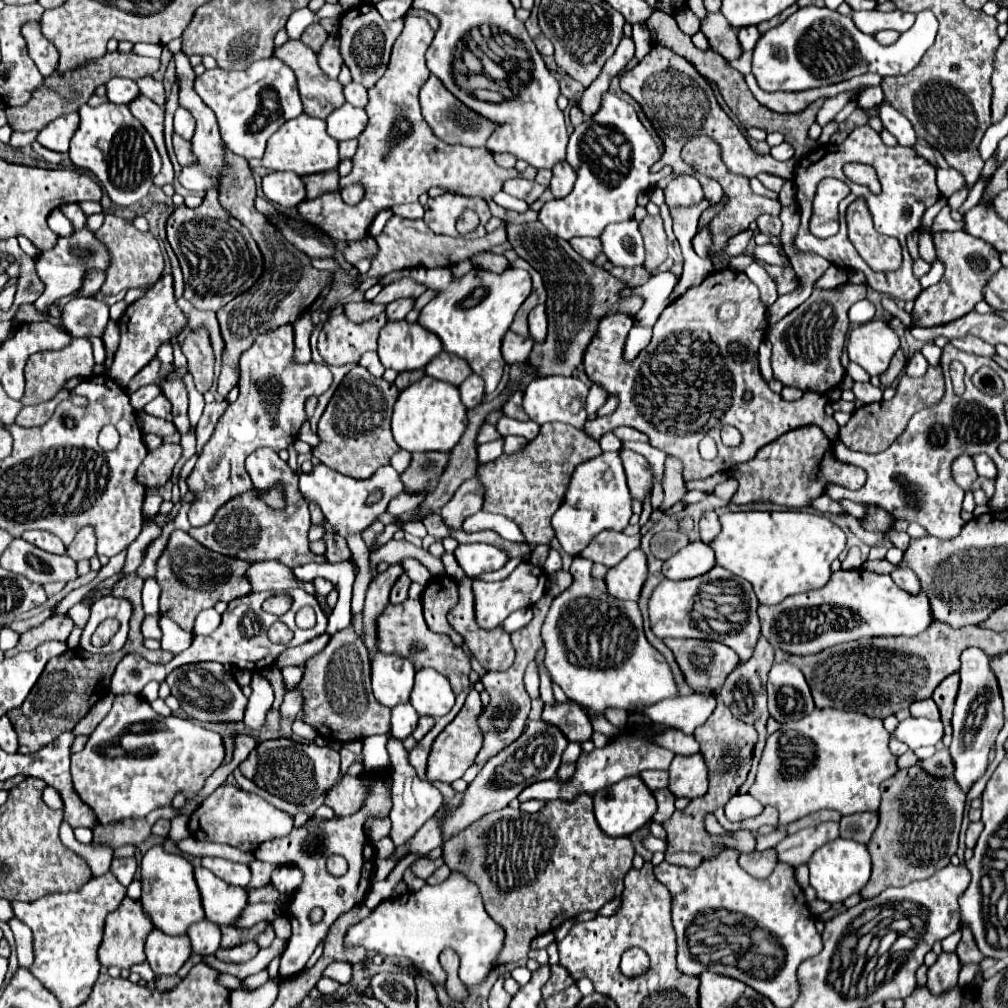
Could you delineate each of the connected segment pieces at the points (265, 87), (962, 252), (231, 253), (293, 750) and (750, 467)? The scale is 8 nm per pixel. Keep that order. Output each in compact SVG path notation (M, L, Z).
M270 57L252 63L246 71L208 69L194 79L194 91L216 113L220 135L226 147L236 155L246 155L248 161L262 159L266 141L288 119L302 115L302 103L296 89L296 77L288 65Z
M938 231L932 233L934 247L938 259L944 263L946 271L940 283L924 289L914 301L914 321L920 327L934 327L956 321L970 313L978 301L984 299L982 287L990 281L990 277L1002 267L1000 253L990 247L990 243L982 239L974 239L974 235L966 235L966 231Z
M210 189L200 207L178 207L168 219L168 241L180 261L184 273L184 297L196 307L206 311L220 311L238 293L250 289L262 275L264 259L250 231L238 223L220 203L218 191Z
M270 739L258 743L256 749L250 751L248 759L240 763L240 771L258 787L294 805L310 805L316 797L336 787L344 777L340 771L338 751L330 749L328 745L318 747L316 743L306 745L290 739Z
M798 427L762 447L752 461L738 465L734 469L734 477L738 479L740 487L732 497L732 503L740 505L770 499L774 504L804 509L810 507L812 499L820 497L826 491L828 483L838 483L848 489L860 489L866 481L866 471L856 465L838 463L832 453L832 443L820 427Z

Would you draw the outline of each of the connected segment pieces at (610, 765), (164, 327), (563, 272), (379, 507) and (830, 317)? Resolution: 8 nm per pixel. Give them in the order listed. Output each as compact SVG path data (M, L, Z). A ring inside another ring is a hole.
M626 731L624 735L612 739L606 747L594 749L592 753L582 753L578 757L578 767L570 783L558 783L556 779L532 783L518 795L518 801L528 801L528 799L566 799L568 801L568 799L574 799L580 791L594 795L598 789L610 787L632 775L640 775L640 771L644 769L668 769L672 759L674 759L672 751L656 747L644 737L642 731Z
M162 275L158 279L158 283L142 299L134 301L132 305L128 305L128 309L122 313L122 317L118 321L118 327L120 327L120 345L118 345L118 351L114 355L110 377L120 387L126 387L128 381L144 365L148 365L156 357L160 345L170 343L172 337L180 335L186 329L186 325L188 325L188 317L176 305L174 287L172 287L172 275Z
M538 221L526 225L508 225L508 241L516 249L516 253L542 275L544 287L548 291L548 337L544 343L534 345L528 359L538 377L572 375L572 371L582 363L586 347L596 335L602 317L614 313L626 313L634 317L644 305L644 299L638 295L622 297L620 291L628 289L624 281L616 279L592 261L582 259L568 241L550 235L550 231L546 231L546 227L542 227L542 223Z
M318 463L312 467L312 473L300 473L300 483L304 483L304 495L308 501L316 501L324 513L324 519L332 525L334 533L340 537L350 537L350 535L358 535L362 533L366 527L370 527L374 521L378 521L378 517L382 513L386 513L388 503L402 493L402 481L400 475L392 469L392 467L380 467L372 477L368 479L352 479L346 475L340 475L338 471L334 473L330 467L326 467L324 463ZM374 489L382 489L384 497L382 501L374 503L374 505L366 505L366 499L370 495L370 491Z
M866 283L842 285L840 289L816 289L798 309L770 325L768 341L772 343L772 369L774 377L786 387L798 387L802 391L826 393L840 385L844 367L840 365L840 353L848 331L848 309L866 297Z

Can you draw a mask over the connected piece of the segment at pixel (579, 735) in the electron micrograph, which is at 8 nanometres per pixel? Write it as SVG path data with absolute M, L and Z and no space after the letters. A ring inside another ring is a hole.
M568 701L568 703L554 703L554 707L544 707L542 719L554 723L562 729L568 741L588 741L592 737L592 725L588 713L582 705Z

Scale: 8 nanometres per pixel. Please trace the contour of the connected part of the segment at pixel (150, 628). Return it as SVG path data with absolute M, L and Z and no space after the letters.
M160 614L146 616L142 622L141 631L145 639L152 638L161 640L162 632L159 627Z

